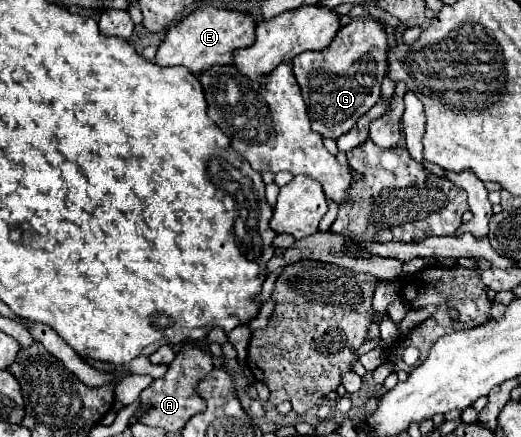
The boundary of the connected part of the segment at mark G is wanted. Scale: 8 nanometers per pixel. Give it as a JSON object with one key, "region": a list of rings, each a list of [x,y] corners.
{"region":[[[373,16],[355,18],[343,26],[321,52],[303,52],[291,66],[301,86],[311,128],[327,138],[347,134],[357,120],[381,98],[381,80],[387,74],[389,42],[385,24]]]}

